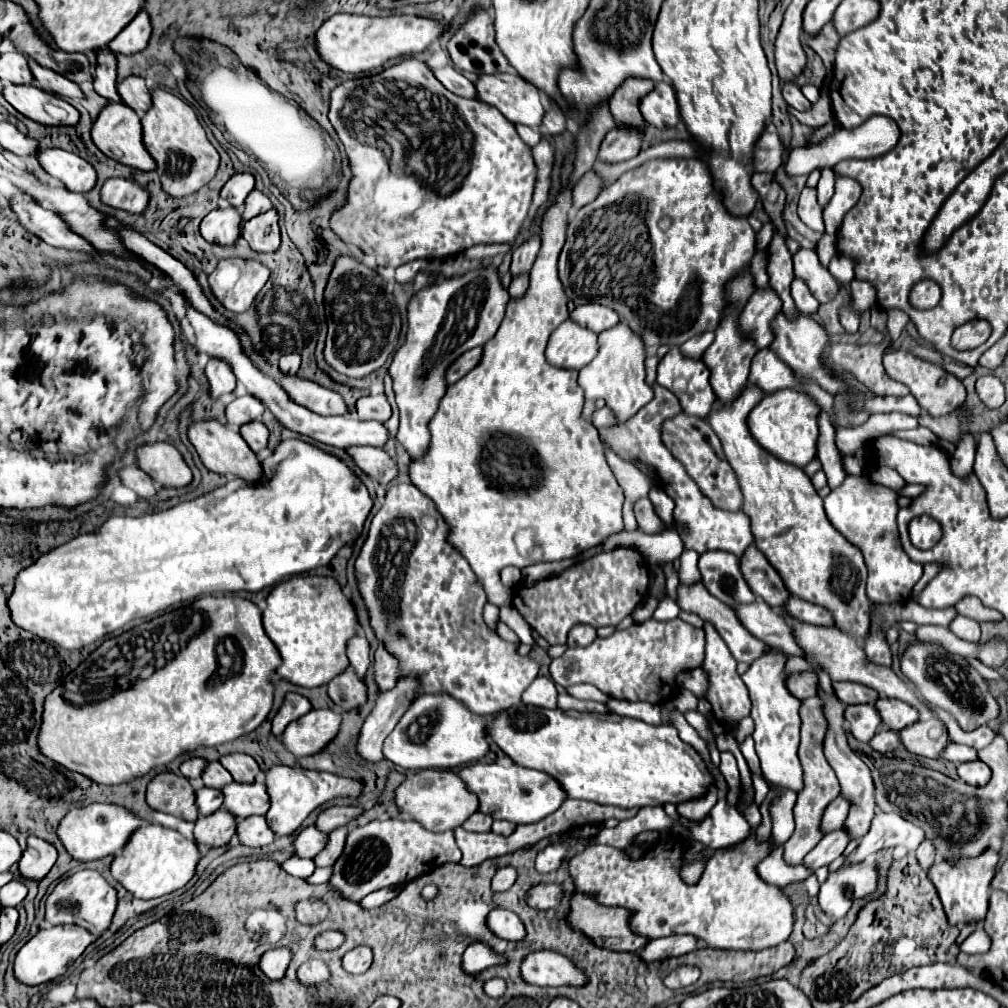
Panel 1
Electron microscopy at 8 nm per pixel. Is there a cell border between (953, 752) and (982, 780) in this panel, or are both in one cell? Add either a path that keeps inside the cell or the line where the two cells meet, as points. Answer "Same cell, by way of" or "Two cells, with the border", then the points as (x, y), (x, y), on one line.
Two cells, with the border (957, 765), (978, 759)

